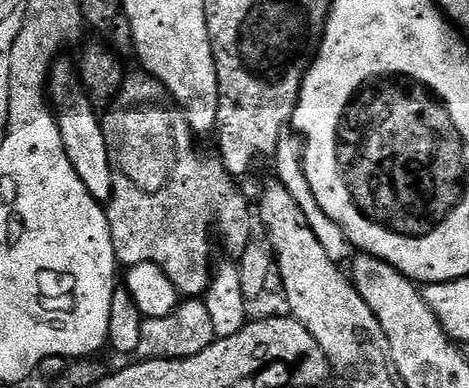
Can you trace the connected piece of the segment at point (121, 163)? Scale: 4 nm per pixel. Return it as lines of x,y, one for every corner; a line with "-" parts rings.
137,72
138,74
127,73
122,79
122,87
114,101
105,107
100,121
104,140
108,144
108,156
110,157
110,167
114,169
114,179
112,180
112,196
108,205
105,207
108,216
108,224
112,232
112,244
114,245
114,254
118,257
119,263
123,267
129,268
136,264
156,264
172,280
172,284
178,289
179,295
185,296
190,300
198,300
205,295
207,288
212,281
212,265
210,266
210,229
218,222
218,230
222,233
222,238
226,241
228,249
234,253
234,256
240,256
246,251
247,246
251,245
250,238
250,218
252,222
252,206
246,203
244,195
238,191
239,183
226,171
226,165
217,157
205,158
198,151
196,135
194,129
188,124
186,113
178,107
177,102
170,97
170,93
163,88
162,83
155,80
151,74

